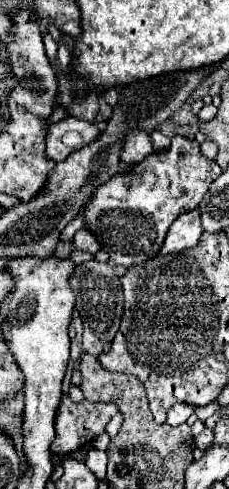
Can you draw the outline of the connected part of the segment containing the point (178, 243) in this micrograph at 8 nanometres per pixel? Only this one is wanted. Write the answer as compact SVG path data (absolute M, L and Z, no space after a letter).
M193 209L193 211L181 213L175 219L175 223L169 227L169 233L167 233L165 243L163 243L163 249L161 249L163 255L183 251L183 249L191 249L199 243L199 237L203 233L199 215L201 215L201 211Z

